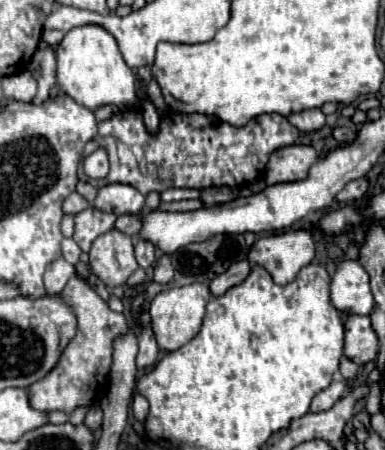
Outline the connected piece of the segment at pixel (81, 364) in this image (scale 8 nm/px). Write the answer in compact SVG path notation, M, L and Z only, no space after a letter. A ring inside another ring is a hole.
M73 276L67 282L67 288L59 294L67 304L73 306L75 316L77 316L77 334L71 340L71 344L65 348L59 364L39 382L29 386L31 392L31 404L33 408L43 408L43 410L63 410L71 414L79 404L89 404L97 400L103 394L107 374L111 368L111 344L119 332L127 330L127 320L119 312L111 312L109 306L91 290L91 286L81 280L79 276ZM79 388L81 388L81 400L79 400Z

